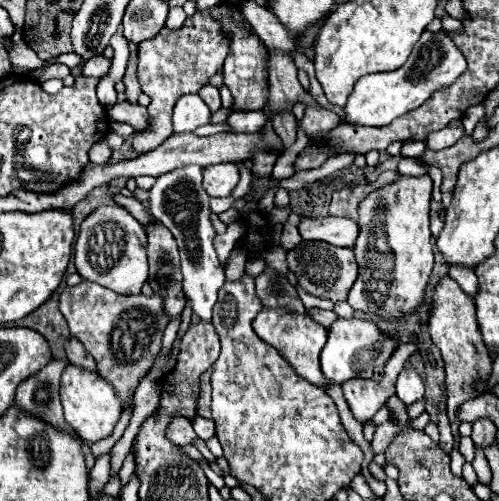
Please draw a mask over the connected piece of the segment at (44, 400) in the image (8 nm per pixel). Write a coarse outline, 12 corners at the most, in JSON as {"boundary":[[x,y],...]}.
{"boundary":[[52,359],[16,389],[24,411],[72,433],[58,397],[66,361]]}

